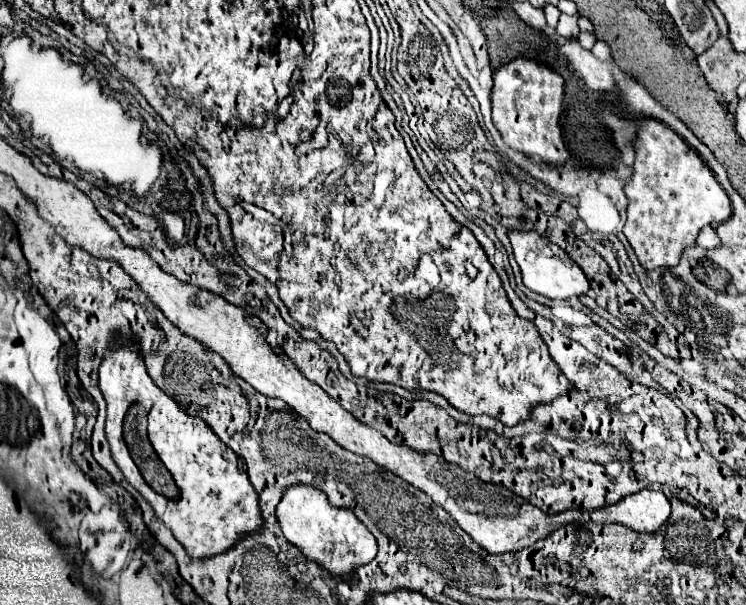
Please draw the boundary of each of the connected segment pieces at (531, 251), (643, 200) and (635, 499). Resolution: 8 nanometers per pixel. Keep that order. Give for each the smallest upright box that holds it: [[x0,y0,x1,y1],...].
[[510,231,592,299],[624,117,730,271],[594,489,670,533]]

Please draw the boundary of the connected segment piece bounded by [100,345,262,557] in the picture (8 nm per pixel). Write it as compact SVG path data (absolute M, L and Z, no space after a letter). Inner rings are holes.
M134 345L112 349L104 357L100 365L100 389L108 405L106 439L110 443L112 459L130 481L130 485L152 505L158 519L172 529L174 537L184 545L190 557L210 557L224 553L224 549L232 547L240 535L260 527L262 519L258 509L258 495L250 485L246 471L242 467L238 469L238 455L228 449L202 419L188 417L176 405L176 401L166 397L166 393L152 383ZM134 403L146 405L148 439L176 481L176 487L180 489L178 499L168 499L156 493L144 481L132 457L128 457L128 447L122 437L122 423Z

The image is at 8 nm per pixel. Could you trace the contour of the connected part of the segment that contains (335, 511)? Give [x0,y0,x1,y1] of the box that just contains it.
[276,485,378,575]

